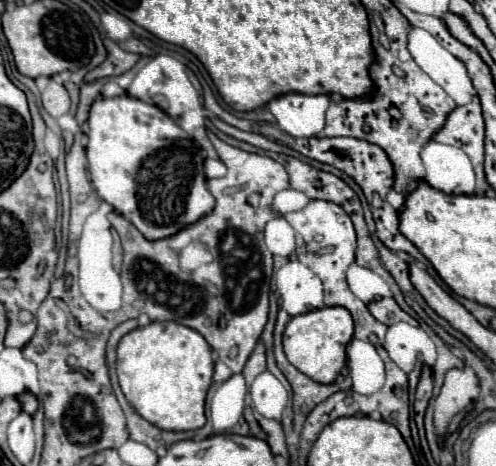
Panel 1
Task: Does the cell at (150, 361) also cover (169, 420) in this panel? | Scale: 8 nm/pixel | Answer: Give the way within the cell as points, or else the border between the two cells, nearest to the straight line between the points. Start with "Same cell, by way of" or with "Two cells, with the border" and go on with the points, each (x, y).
Same cell, by way of (162, 390)

